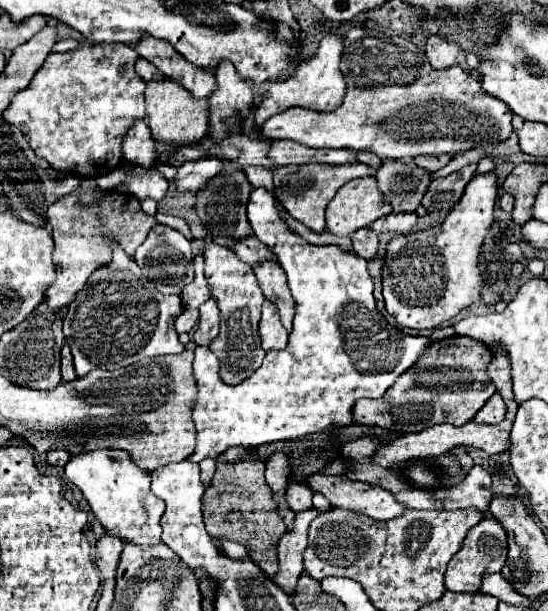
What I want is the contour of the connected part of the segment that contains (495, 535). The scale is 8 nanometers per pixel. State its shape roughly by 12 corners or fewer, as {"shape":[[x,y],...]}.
{"shape":[[491,516],[469,534],[445,570],[445,588],[477,592],[501,572],[507,534]]}

